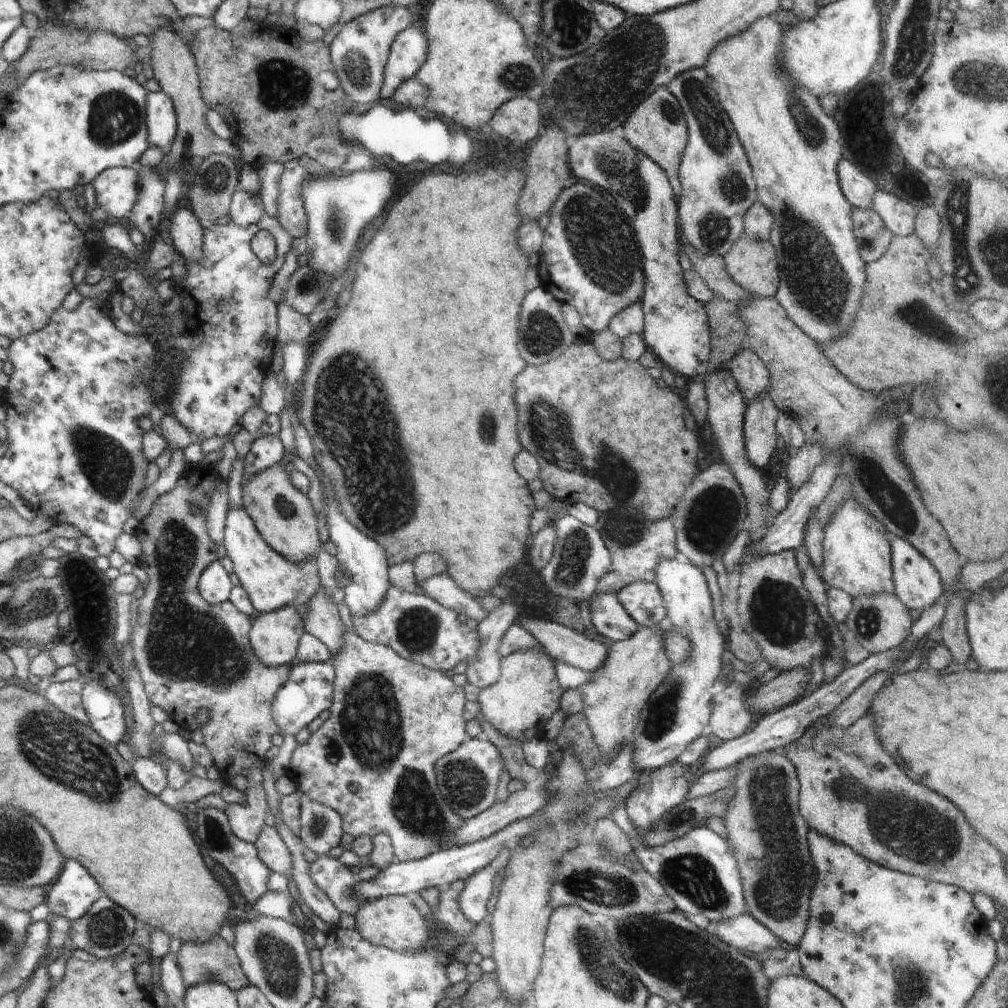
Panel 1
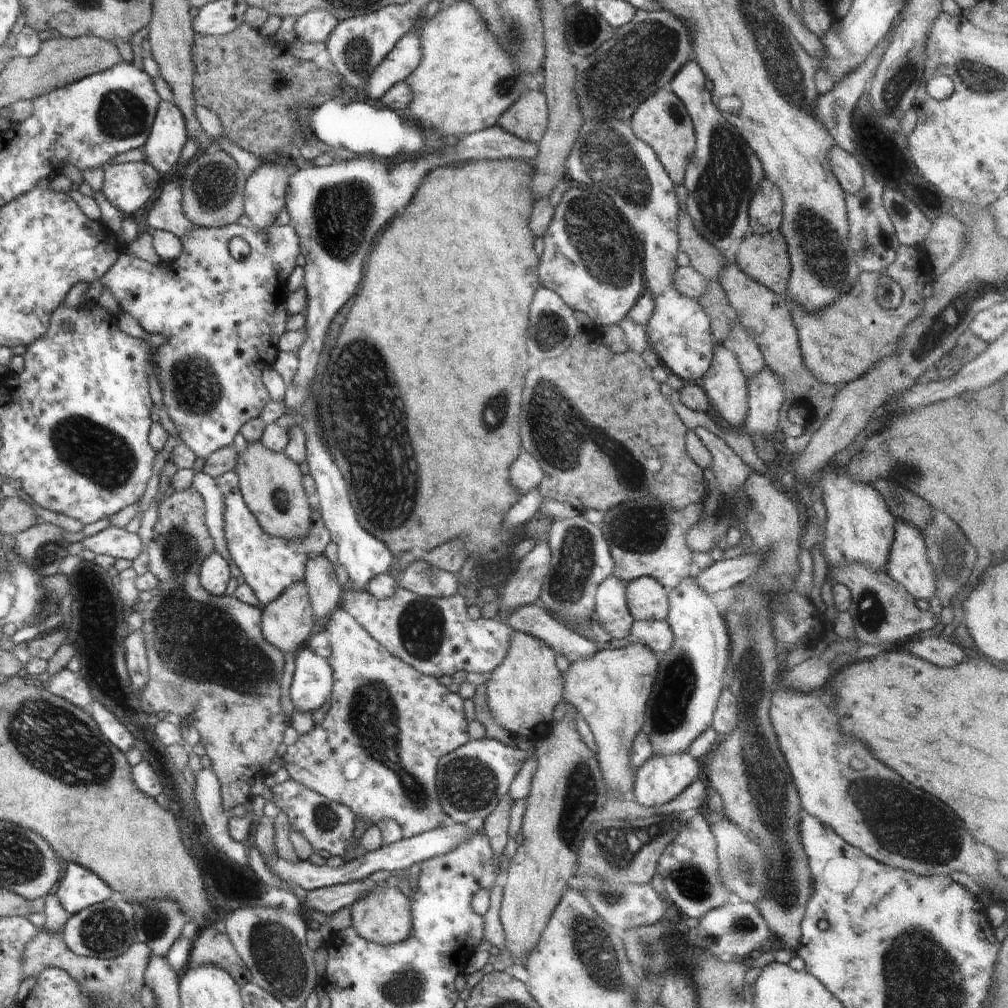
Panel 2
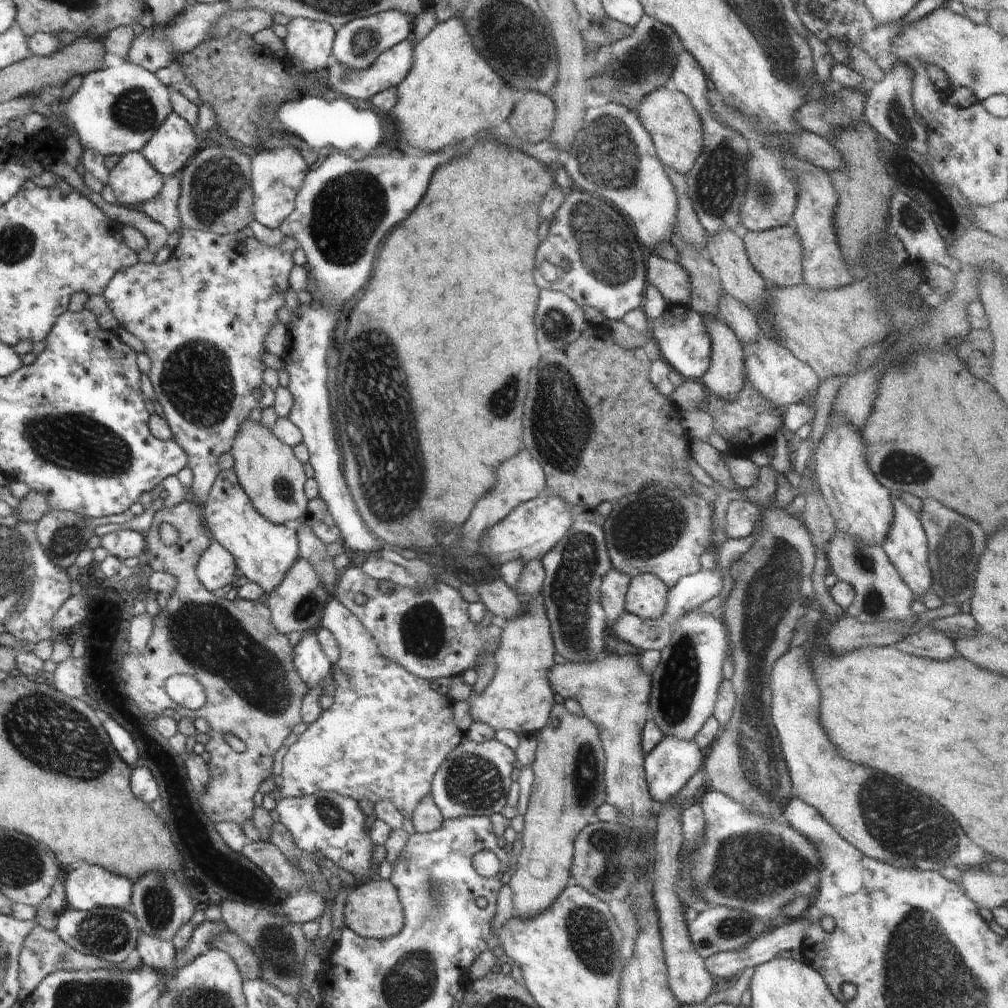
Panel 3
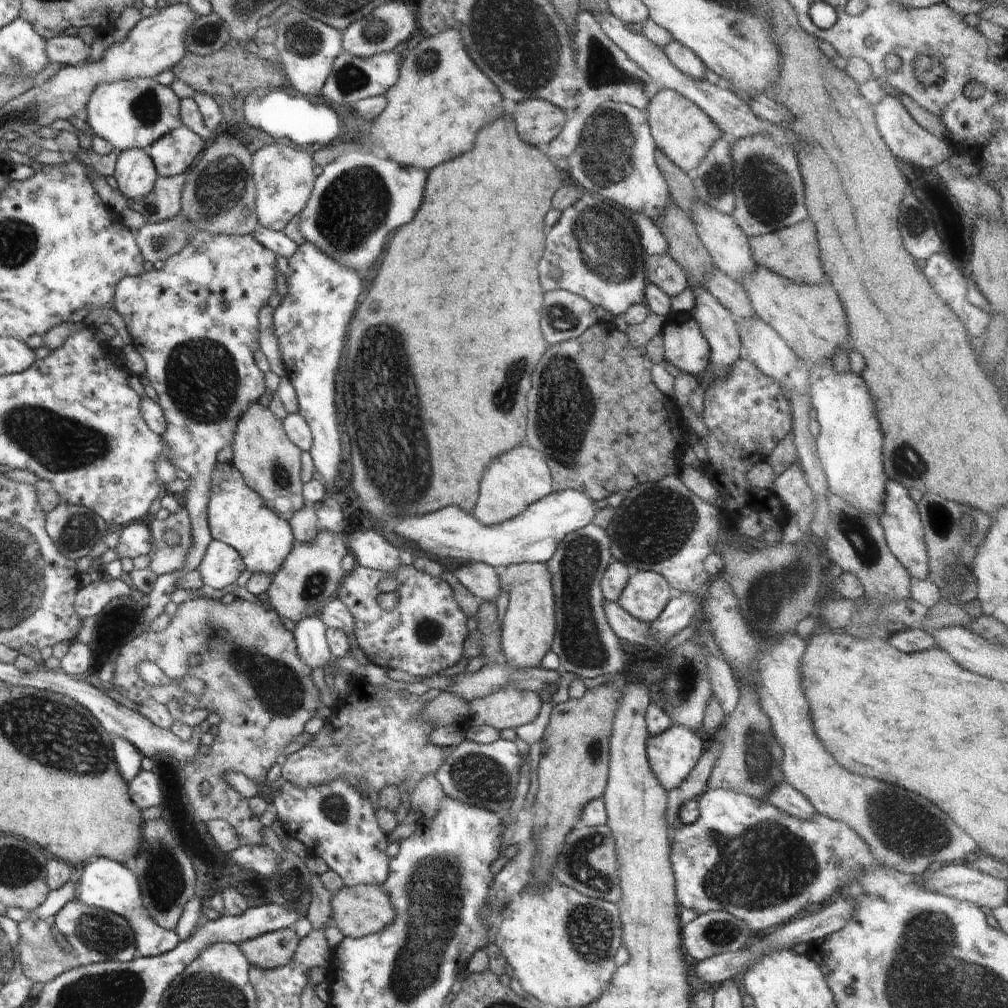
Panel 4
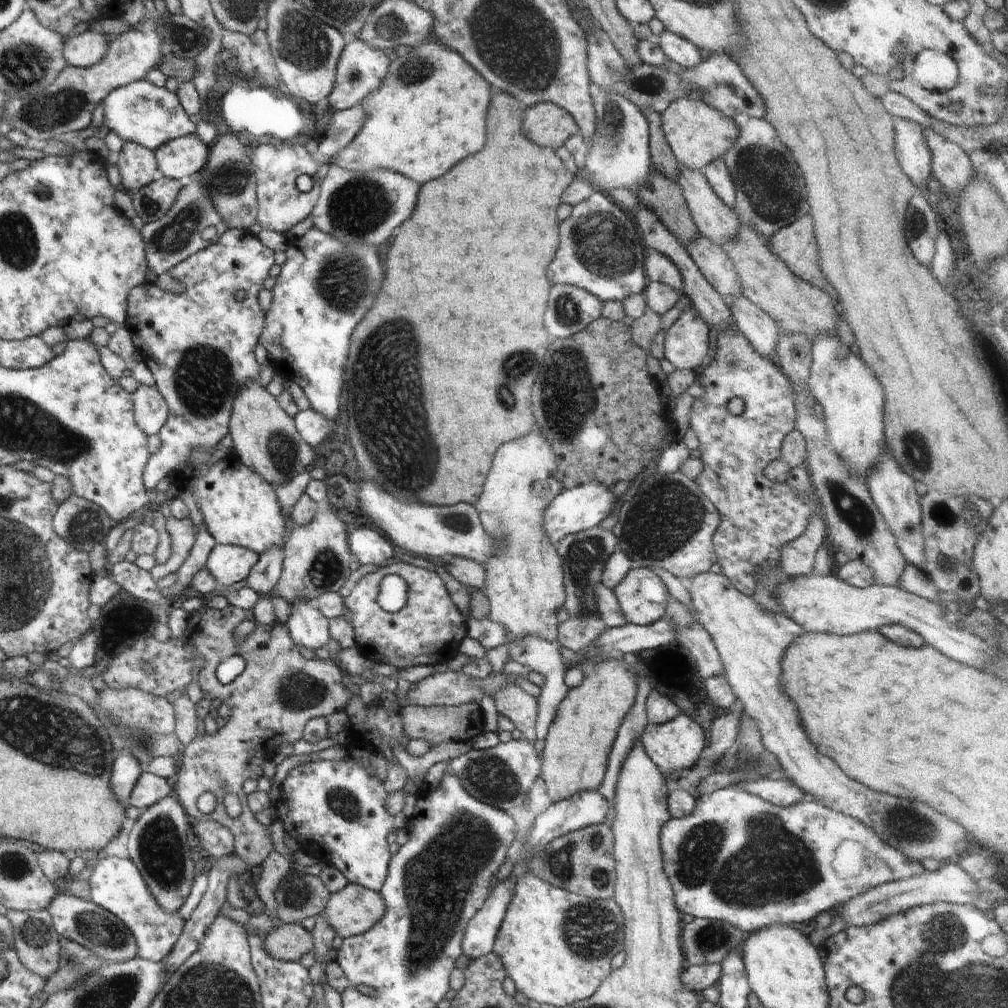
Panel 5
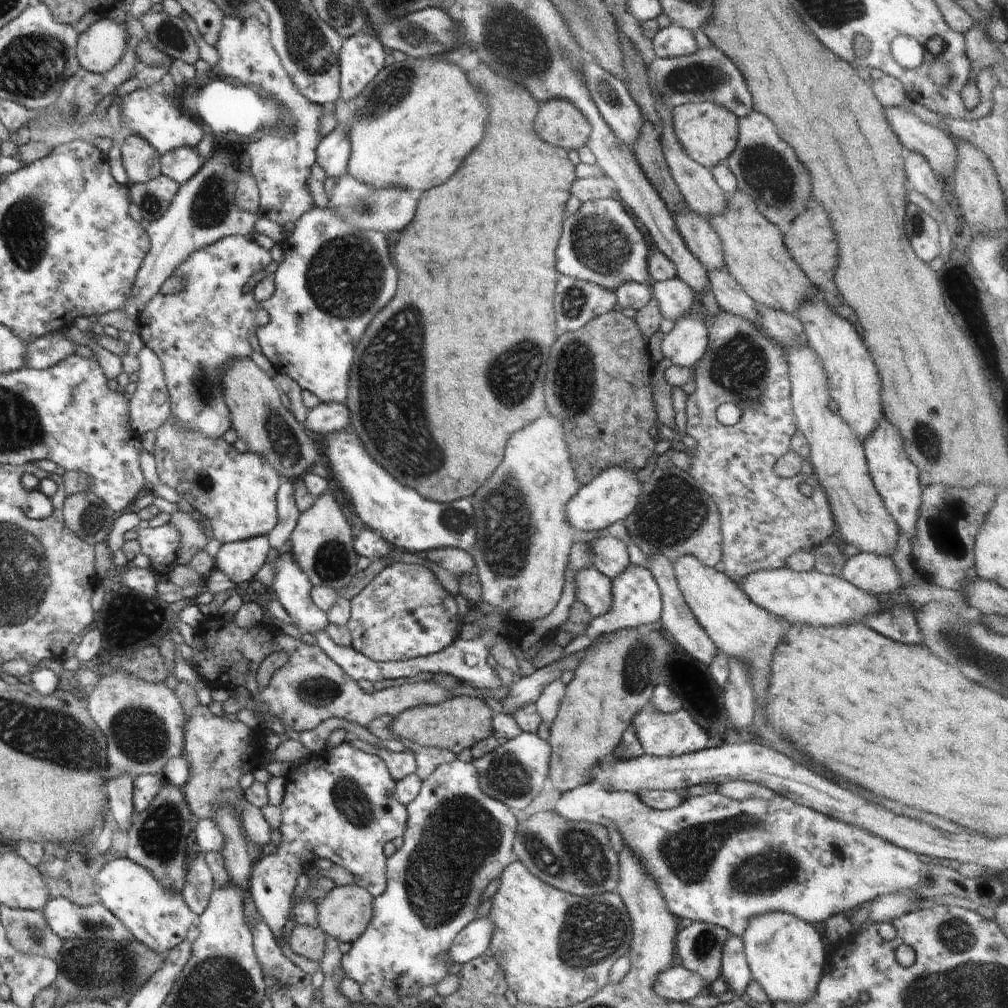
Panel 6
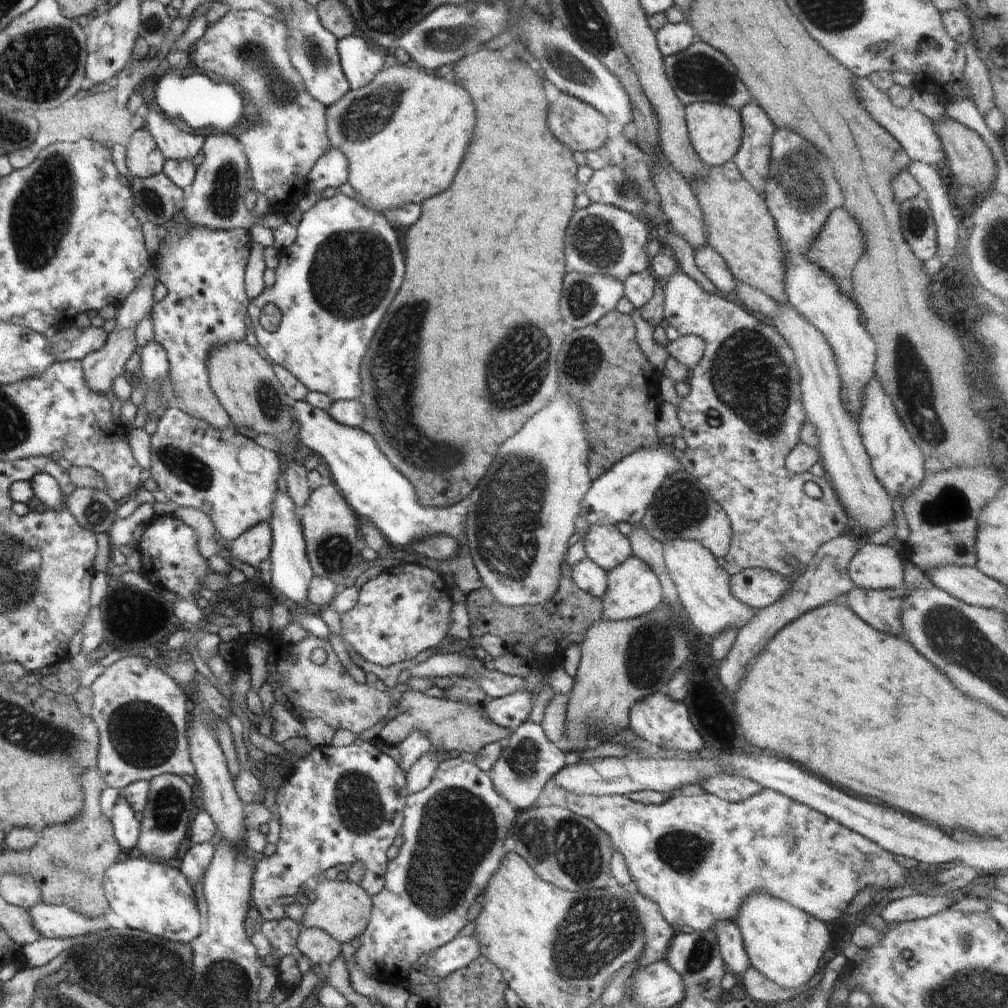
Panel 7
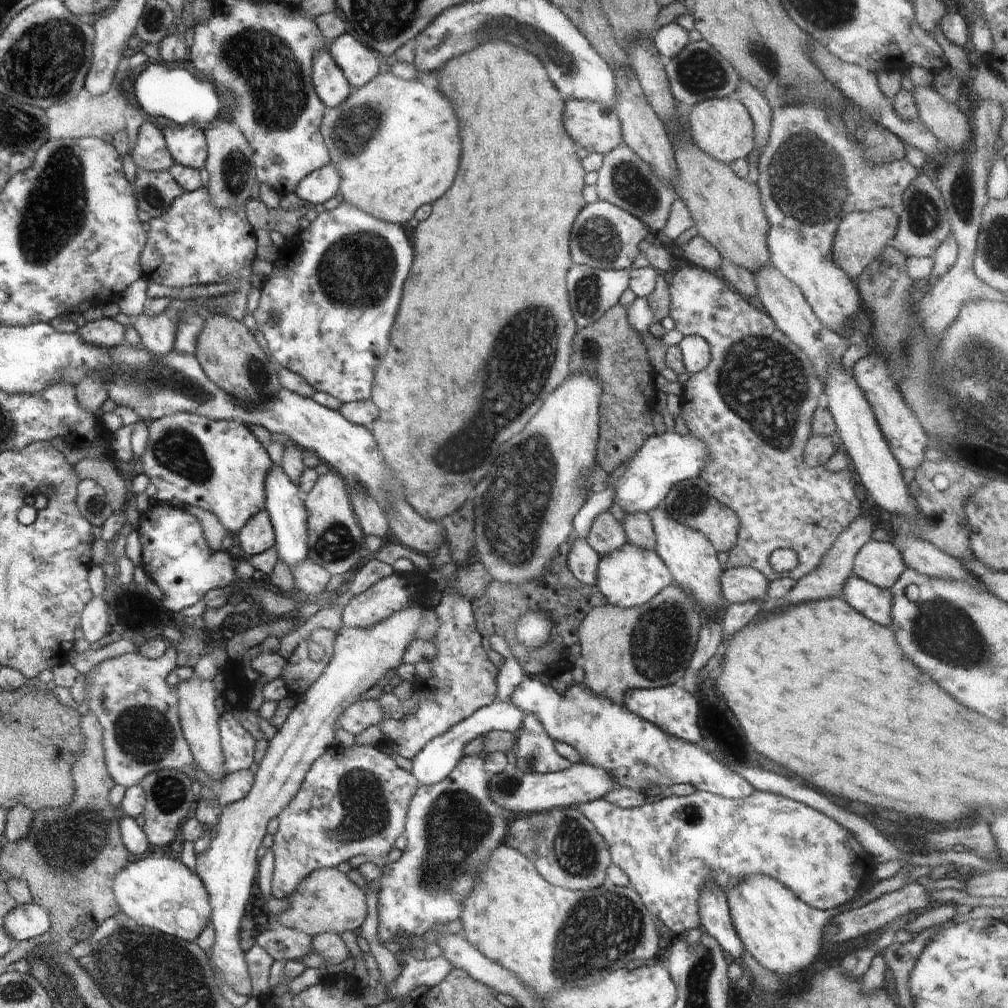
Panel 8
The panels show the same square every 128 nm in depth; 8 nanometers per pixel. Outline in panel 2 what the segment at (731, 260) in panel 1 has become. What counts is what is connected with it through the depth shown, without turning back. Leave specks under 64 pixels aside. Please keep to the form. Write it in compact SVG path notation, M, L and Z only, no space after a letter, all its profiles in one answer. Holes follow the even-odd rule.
M779 230L765 235L749 231L739 244L734 260L749 277L785 296L792 270L787 244Z

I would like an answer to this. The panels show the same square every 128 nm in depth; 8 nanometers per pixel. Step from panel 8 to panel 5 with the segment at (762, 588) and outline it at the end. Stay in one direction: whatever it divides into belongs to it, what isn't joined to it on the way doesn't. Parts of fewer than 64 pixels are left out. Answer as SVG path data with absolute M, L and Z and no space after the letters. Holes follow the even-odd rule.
M799 575L793 581L786 579L777 586L775 598L784 614L799 624L806 633L836 633L851 635L862 631L878 631L884 625L902 625L917 632L926 645L964 662L974 668L982 668L985 660L996 652L994 643L974 636L958 624L950 623L941 613L937 604L916 596L899 586L870 585L855 587L841 581L837 575Z

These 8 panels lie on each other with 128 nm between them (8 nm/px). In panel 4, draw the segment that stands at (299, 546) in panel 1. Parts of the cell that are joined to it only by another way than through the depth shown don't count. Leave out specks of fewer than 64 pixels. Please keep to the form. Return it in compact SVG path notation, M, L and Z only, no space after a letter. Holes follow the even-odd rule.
M259 401L251 402L239 418L230 445L233 450L232 462L241 472L245 483L261 494L268 508L289 521L306 504L306 500L300 478L302 451L287 437L283 419L279 419Z

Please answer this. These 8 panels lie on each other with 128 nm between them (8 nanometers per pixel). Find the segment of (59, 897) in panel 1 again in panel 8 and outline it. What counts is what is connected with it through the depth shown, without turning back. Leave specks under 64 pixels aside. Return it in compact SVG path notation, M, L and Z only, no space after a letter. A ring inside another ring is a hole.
M154 851L130 863L117 874L113 891L121 911L128 919L191 943L195 942L211 920L209 894L202 879L181 860L172 859L163 852Z

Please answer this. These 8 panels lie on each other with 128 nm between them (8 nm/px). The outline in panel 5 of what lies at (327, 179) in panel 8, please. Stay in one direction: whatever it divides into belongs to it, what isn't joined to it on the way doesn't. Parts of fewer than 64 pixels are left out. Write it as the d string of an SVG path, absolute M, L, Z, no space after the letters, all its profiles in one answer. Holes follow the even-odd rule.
M361 104L344 110L337 110L330 120L330 128L320 142L319 158L329 166L335 156L350 144L350 141L359 134L365 121L367 111Z

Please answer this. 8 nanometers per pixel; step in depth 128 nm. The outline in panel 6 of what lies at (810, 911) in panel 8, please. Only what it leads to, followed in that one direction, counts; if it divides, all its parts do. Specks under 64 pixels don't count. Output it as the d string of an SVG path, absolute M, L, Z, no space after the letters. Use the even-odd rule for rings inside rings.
M766 911L750 917L746 930L741 934L745 955L751 970L751 975L764 988L771 1002L784 1001L785 1003L803 1003L813 997L817 984L823 973L826 960L827 944L824 936L817 928L793 914L782 911Z

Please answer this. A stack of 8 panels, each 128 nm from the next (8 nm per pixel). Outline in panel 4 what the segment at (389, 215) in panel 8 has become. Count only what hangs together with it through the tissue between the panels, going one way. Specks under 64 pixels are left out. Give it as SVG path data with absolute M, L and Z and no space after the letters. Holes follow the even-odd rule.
M448 29L434 36L425 36L414 49L404 50L398 80L384 95L387 100L385 109L374 122L368 123L370 128L360 136L360 144L330 150L322 148L314 154L315 164L323 167L342 152L362 150L402 166L430 170L436 164L472 150L476 132L486 124L486 118L492 122L504 110L502 95L486 78L466 52L457 30Z

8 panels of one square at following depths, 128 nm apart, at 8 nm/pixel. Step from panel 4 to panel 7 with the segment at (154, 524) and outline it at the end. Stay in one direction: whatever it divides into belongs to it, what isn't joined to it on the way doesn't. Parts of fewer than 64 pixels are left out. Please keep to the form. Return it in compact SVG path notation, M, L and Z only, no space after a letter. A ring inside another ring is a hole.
M191 506L179 507L173 514L191 526L198 535L200 554L205 558L212 558L214 554L225 554L225 549L216 541L216 527L213 520L200 509Z

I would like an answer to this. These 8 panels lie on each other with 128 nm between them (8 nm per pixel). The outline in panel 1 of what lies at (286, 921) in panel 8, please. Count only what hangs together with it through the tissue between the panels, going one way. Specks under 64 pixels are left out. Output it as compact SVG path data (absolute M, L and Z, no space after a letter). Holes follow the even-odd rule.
M390 895L362 902L354 917L355 928L362 938L393 951L415 951L425 948L423 944L430 941L430 931L427 929L424 915L406 895Z

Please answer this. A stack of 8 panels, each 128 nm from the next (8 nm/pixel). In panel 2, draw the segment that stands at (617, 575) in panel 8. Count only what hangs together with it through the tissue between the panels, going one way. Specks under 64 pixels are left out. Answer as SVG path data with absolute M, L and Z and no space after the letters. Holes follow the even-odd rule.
M638 577L627 583L626 600L636 621L663 621L668 618L667 588L655 578Z

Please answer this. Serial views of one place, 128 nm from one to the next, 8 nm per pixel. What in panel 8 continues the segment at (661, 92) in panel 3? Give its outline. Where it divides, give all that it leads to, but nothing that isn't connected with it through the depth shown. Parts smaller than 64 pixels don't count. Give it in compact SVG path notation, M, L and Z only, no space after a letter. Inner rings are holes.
M736 96L724 97L719 99L708 99L696 103L688 108L688 122L693 143L706 153L708 157L715 158L717 161L729 165L738 159L747 159L749 154L755 150L755 130L752 117L748 109L740 102Z

